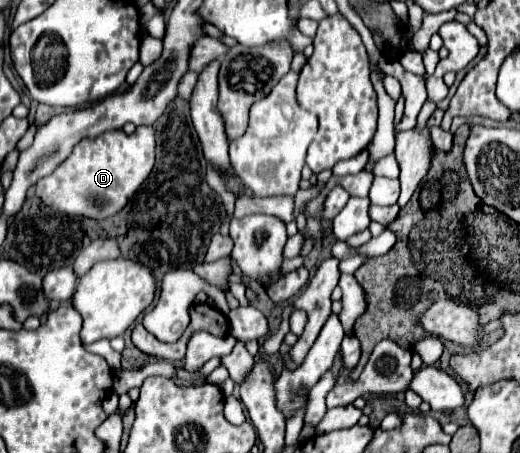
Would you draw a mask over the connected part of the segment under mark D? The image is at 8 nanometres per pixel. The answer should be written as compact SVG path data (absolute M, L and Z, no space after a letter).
M137 126L133 134L107 130L97 138L83 138L71 154L45 178L37 182L37 196L53 210L87 218L109 218L117 214L129 196L137 192L155 164L155 134L151 126Z

